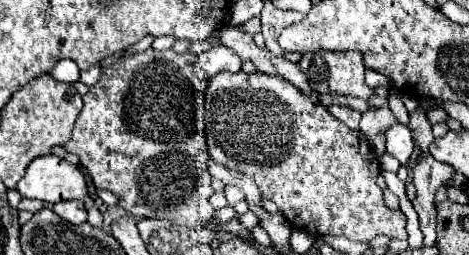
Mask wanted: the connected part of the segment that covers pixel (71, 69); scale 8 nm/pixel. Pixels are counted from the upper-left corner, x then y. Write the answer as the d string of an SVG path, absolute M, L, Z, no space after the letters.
M58 60L56 66L50 70L50 74L60 82L72 84L72 82L76 82L80 78L80 68L70 60Z

